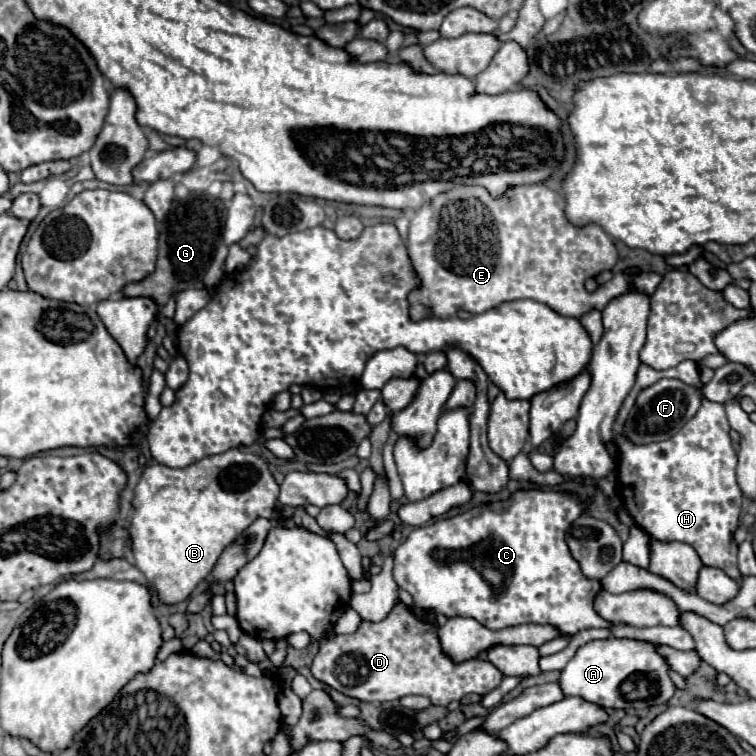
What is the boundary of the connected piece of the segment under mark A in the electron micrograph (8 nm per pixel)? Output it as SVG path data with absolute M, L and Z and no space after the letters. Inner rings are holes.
M608 637L604 641L590 641L588 645L580 647L574 655L574 659L568 663L568 667L562 669L562 675L558 679L562 691L570 697L570 695L578 695L590 703L596 703L600 707L620 707L620 709L650 709L654 703L656 705L666 705L674 693L676 687L668 675L670 665L666 661L666 657L658 651L658 645L644 641L644 639L616 639L616 637ZM632 673L644 673L650 679L656 681L658 685L658 697L654 701L646 701L646 699L638 699L638 701L630 701L622 695L620 685L622 681L626 681Z

